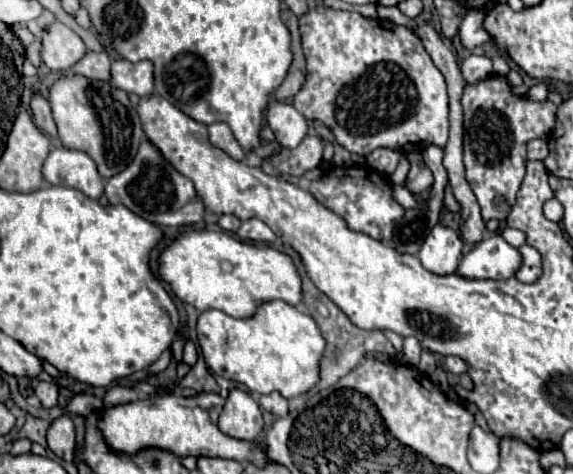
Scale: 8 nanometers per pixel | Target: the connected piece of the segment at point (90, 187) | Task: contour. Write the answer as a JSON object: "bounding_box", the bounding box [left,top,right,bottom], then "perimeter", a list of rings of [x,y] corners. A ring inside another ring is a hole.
{"bounding_box":[43,148,103,200],"perimeter":[[[53,148],[43,164],[43,178],[53,186],[69,186],[91,200],[103,196],[103,178],[95,162],[79,150]]]}

